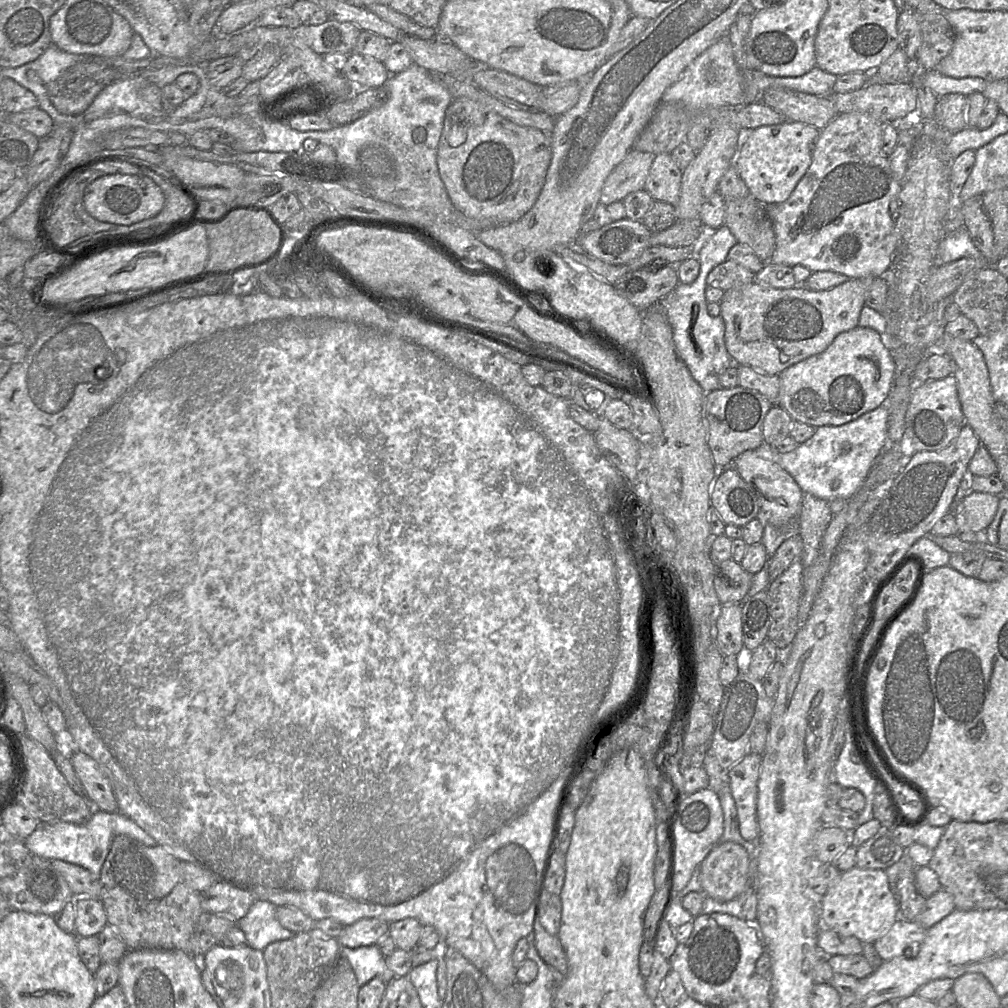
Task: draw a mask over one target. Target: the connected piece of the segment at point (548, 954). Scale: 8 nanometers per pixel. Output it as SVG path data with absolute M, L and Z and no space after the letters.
M536 918L533 925L533 933L534 933L534 944L536 950L538 951L539 956L541 959L547 964L551 965L560 971L562 974L566 975L568 969L568 960L564 948L558 938L557 935L551 935L542 927L539 919Z

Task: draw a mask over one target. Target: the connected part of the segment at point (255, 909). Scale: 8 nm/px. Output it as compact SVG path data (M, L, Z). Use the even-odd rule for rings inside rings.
M256 900L248 913L236 922L245 934L248 946L262 951L272 942L287 940L295 935L280 925L276 911L275 904Z

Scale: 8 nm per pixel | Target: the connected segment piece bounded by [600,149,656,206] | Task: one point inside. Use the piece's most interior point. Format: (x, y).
(630, 175)

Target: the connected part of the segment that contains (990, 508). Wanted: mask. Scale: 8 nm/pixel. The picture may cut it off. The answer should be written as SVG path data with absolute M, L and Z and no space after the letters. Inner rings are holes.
M971 492L952 509L959 532L983 533L993 521L998 506L998 496Z

